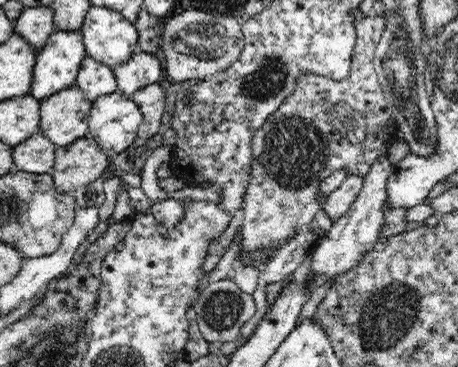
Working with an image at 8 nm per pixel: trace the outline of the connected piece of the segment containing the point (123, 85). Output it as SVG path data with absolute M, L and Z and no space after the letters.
M136 51L130 61L112 68L117 80L117 93L131 97L143 87L163 81L164 65L159 54Z

